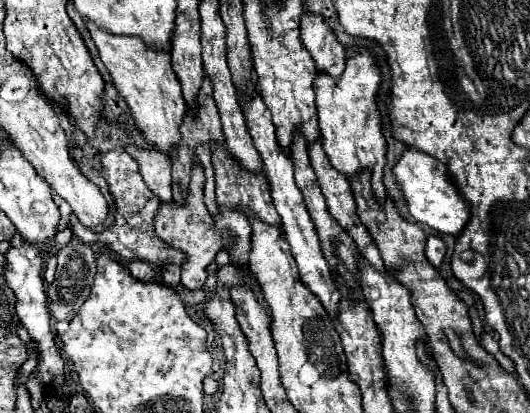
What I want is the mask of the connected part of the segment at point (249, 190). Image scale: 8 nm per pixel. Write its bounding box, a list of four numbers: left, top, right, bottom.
[211,144,281,226]

